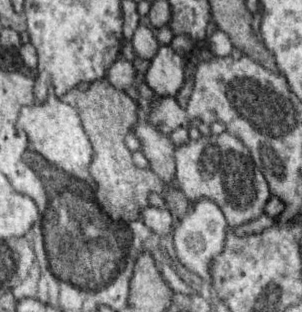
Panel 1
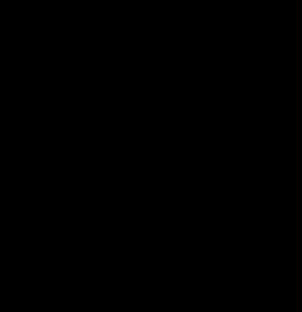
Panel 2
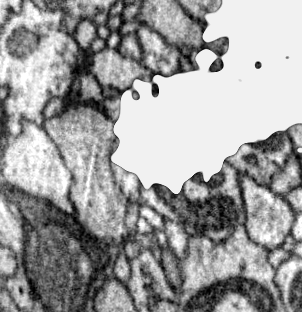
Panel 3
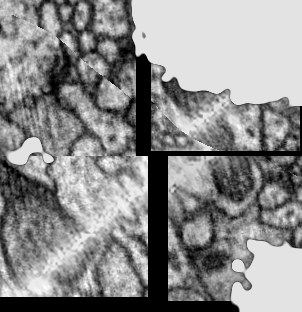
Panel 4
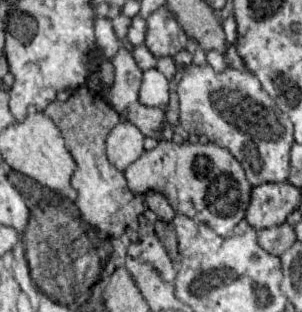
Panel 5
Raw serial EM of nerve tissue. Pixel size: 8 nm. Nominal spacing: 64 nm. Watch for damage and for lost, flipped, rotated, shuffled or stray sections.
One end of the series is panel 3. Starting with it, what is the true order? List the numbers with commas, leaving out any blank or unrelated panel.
3, 5, 4, 1

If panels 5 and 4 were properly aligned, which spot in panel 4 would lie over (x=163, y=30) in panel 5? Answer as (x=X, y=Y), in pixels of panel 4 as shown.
(x=104, y=17)

